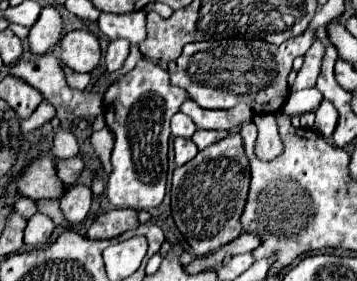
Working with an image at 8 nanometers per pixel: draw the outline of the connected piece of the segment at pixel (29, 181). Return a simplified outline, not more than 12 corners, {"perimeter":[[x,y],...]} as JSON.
{"perimeter":[[50,157],[34,161],[18,181],[26,197],[60,199],[64,183]]}

